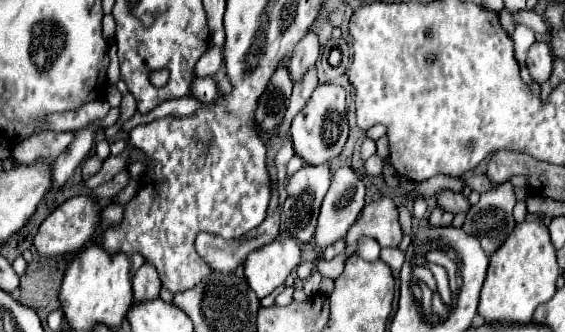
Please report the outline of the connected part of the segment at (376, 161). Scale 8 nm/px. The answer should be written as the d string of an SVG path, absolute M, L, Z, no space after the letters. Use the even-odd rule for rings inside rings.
M372 155L372 157L364 163L366 173L370 173L370 175L382 175L382 165L384 165L384 159L378 157L378 155Z

